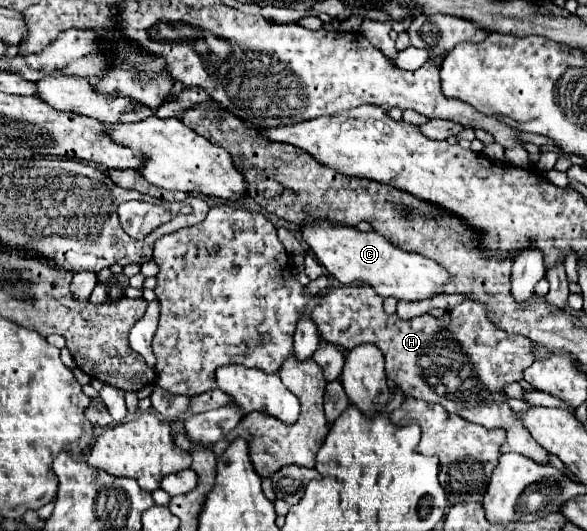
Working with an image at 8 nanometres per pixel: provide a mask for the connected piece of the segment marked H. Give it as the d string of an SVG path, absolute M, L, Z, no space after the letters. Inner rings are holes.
M350 285L350 287L338 287L332 289L326 297L322 297L318 301L318 305L312 309L310 313L312 321L318 325L318 331L322 335L324 341L334 343L334 345L342 345L346 349L354 349L356 345L362 343L374 343L382 355L384 355L384 363L386 363L386 375L388 379L396 381L398 387L414 399L422 399L428 403L438 403L442 405L448 413L454 413L470 423L482 425L486 429L504 429L506 431L506 441L502 445L502 453L522 453L538 463L548 463L550 461L550 453L540 447L534 437L526 431L526 427L520 423L520 419L514 417L514 411L508 407L506 403L506 393L502 391L504 385L520 381L522 379L522 371L526 367L530 367L530 363L534 361L532 357L532 343L530 339L522 337L522 335L514 335L514 333L506 333L500 327L496 327L488 315L486 315L486 307L482 303L472 303L472 301L464 301L460 305L456 305L452 311L448 311L442 319L436 319L432 315L422 315L410 321L400 321L396 315L388 315L382 309L382 297L378 297L370 285Z

